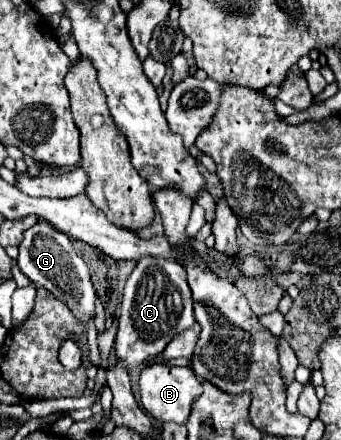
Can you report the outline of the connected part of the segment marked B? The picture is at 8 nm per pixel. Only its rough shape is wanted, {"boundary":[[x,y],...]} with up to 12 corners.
{"boundary":[[191,368],[141,370],[143,408],[159,422],[185,424],[203,386]]}

